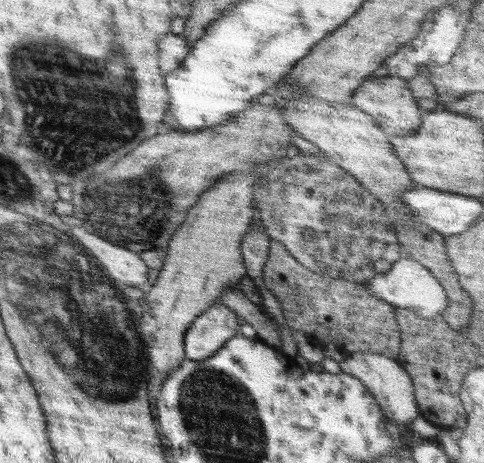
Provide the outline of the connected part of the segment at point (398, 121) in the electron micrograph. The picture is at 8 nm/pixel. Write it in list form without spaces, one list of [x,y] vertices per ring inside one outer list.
[[[399,77],[368,78],[352,96],[351,105],[374,117],[386,136],[406,136],[422,124],[422,115],[417,100],[407,86],[406,80]]]

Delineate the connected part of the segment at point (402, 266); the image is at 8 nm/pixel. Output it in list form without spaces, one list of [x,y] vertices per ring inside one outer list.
[[[410,257],[398,259],[388,272],[374,276],[372,280],[367,282],[366,291],[395,307],[410,309],[417,315],[428,319],[442,314],[448,308],[446,289],[438,283],[438,279],[430,273],[430,269],[410,259]]]

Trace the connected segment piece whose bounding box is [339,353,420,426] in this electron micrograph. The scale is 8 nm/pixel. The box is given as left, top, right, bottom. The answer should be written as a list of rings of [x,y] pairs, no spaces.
[[[346,354],[345,359],[339,364],[342,374],[351,374],[364,383],[388,420],[400,426],[420,416],[412,378],[395,359],[380,354]]]

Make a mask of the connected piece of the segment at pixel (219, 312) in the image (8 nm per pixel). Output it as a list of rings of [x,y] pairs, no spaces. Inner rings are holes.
[[[220,300],[214,301],[214,304],[198,315],[185,331],[185,358],[204,360],[218,352],[232,336],[238,334],[241,327],[238,317]]]

